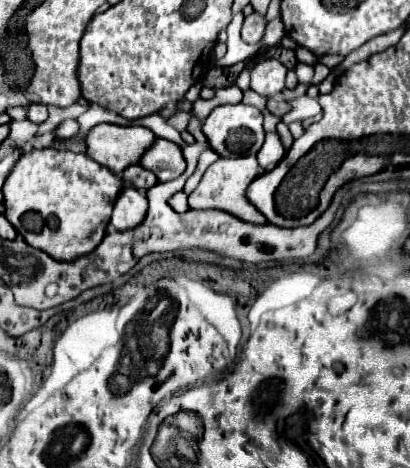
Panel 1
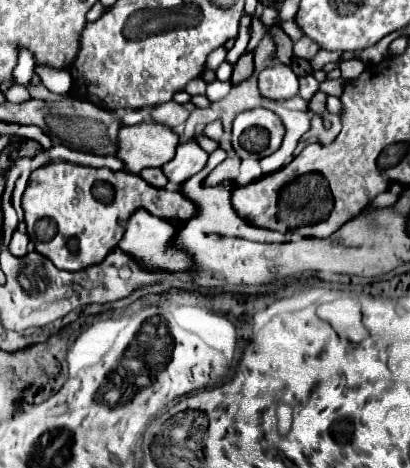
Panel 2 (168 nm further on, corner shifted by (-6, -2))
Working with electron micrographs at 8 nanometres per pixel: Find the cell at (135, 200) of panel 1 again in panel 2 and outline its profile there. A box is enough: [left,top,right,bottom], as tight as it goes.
[119,209,191,271]

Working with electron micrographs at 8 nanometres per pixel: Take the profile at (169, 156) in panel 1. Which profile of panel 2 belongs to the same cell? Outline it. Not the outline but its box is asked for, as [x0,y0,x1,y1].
[161,139,209,185]

